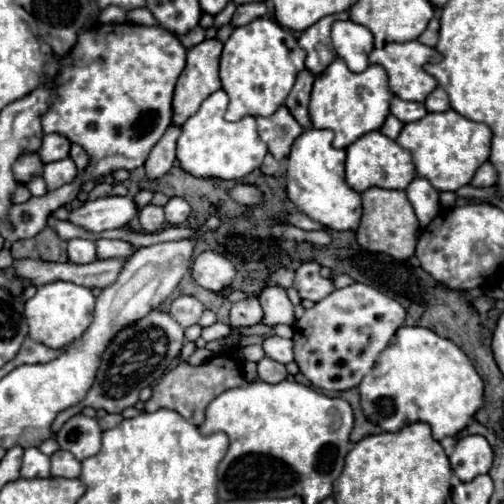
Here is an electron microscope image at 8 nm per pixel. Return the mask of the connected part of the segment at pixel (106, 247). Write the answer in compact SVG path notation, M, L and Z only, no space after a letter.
M98 239L96 241L96 251L98 251L98 259L114 257L114 259L122 259L124 261L136 249L134 249L132 243L122 241L122 239Z

